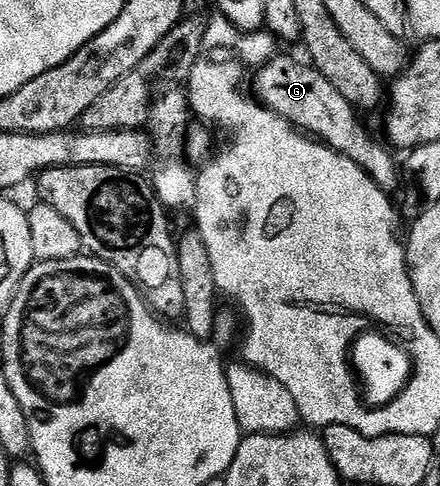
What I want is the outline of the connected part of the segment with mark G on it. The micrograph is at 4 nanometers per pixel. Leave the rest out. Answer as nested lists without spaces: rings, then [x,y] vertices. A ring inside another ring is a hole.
[[[277,56],[259,67],[255,74],[255,97],[264,109],[282,116],[305,135],[317,134],[322,141],[328,142],[330,149],[337,150],[344,158],[349,158],[357,166],[357,171],[369,174],[377,191],[399,191],[402,185],[402,170],[398,165],[398,158],[396,162],[397,155],[383,141],[380,143],[378,139],[368,135],[367,128],[356,119],[356,107],[351,106],[346,96],[340,95],[334,89],[334,84],[330,84],[330,80],[322,76],[322,72],[315,70],[307,61],[299,62],[296,58]]]

